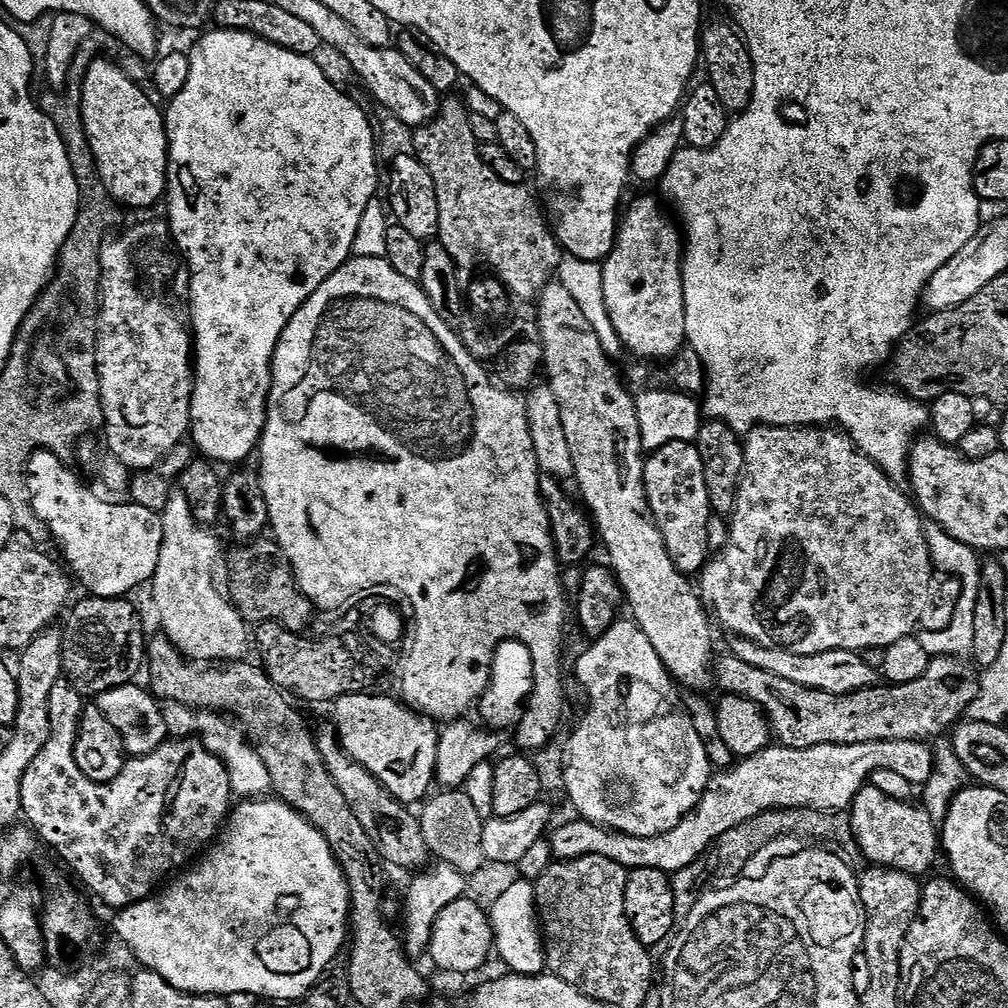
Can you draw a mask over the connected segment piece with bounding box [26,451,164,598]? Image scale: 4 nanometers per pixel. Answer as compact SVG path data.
M36 451L29 458L26 469L28 481L28 498L32 502L34 514L48 528L48 535L60 543L64 551L63 563L89 588L96 598L124 598L135 590L139 584L147 585L156 572L158 554L162 550L162 522L159 515L145 508L136 507L135 503L114 504L103 502L71 472L64 468L65 461L53 452Z

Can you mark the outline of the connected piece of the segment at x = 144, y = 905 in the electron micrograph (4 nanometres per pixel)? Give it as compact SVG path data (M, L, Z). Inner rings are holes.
M257 798L237 803L231 809L230 819L226 824L226 835L211 845L210 851L199 863L189 867L183 874L177 875L159 894L153 894L147 900L139 900L137 904L131 904L129 908L121 908L115 916L115 935L122 942L126 942L133 951L137 965L166 978L166 982L180 992L189 992L191 996L223 996L225 998L265 996L268 1000L291 1002L302 999L311 988L315 988L320 983L325 973L331 969L328 967L335 962L340 947L349 939L348 879L344 877L344 871L340 869L340 863L334 858L326 838L312 825L307 816L295 812L289 804L285 804L279 798Z

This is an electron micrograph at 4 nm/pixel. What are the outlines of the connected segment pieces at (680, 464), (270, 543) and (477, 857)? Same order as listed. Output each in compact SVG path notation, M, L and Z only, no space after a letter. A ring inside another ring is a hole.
M670 442L651 453L644 462L644 489L652 517L666 542L674 566L689 578L703 572L710 559L707 531L714 513L710 494L706 494L702 454L698 454L695 443Z
M253 539L243 545L245 548L240 548L233 556L231 553L227 557L227 571L232 571L232 605L249 625L277 624L291 632L307 633L307 628L312 624L313 606L296 584L296 576L280 545L275 539L264 539Z
M440 790L437 793L437 796L429 795L418 812L426 846L439 863L454 866L454 870L458 870L466 878L472 878L475 872L486 868L482 854L482 830L485 820L482 814L478 814L470 794L462 790Z

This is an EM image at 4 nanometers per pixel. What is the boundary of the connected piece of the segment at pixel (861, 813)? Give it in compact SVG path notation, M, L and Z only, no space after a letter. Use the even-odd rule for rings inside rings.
M865 786L853 798L850 807L853 834L856 835L861 854L869 865L896 868L911 876L923 877L923 872L936 860L938 854L938 824L930 818L923 806L895 800L882 790Z

